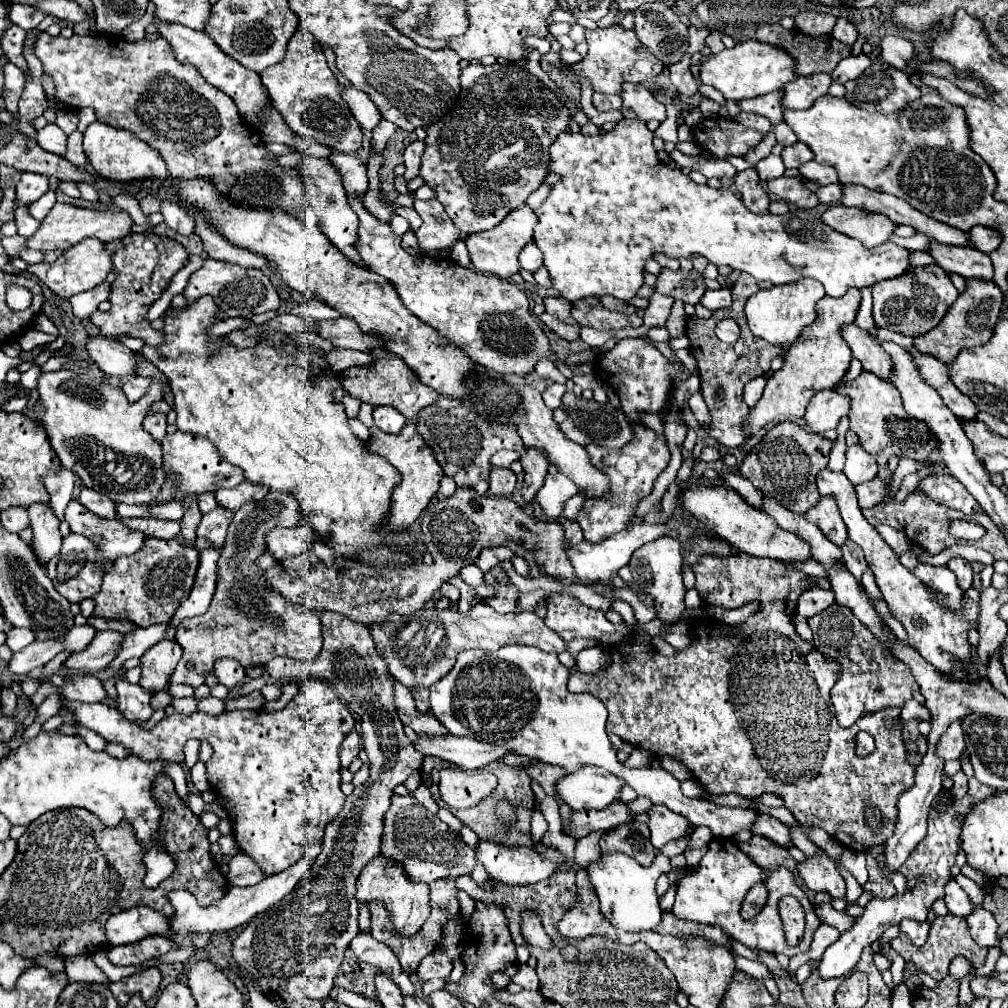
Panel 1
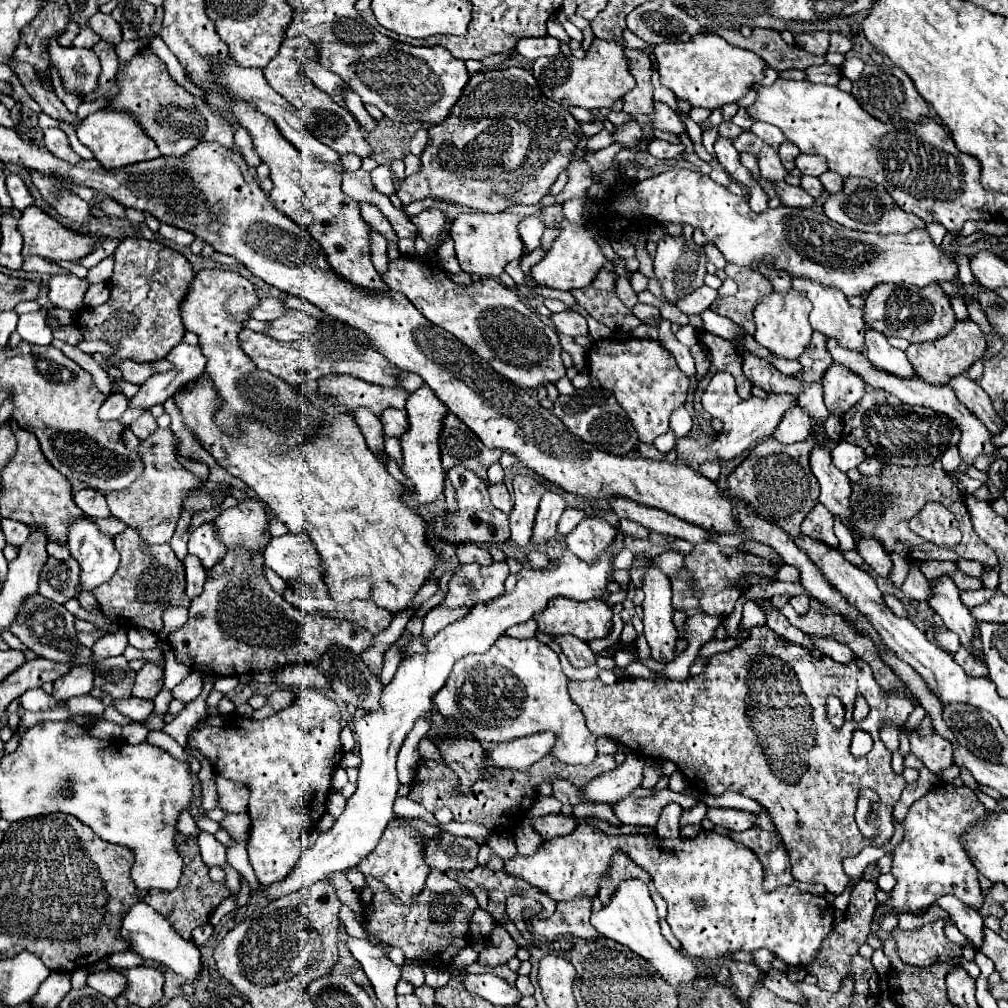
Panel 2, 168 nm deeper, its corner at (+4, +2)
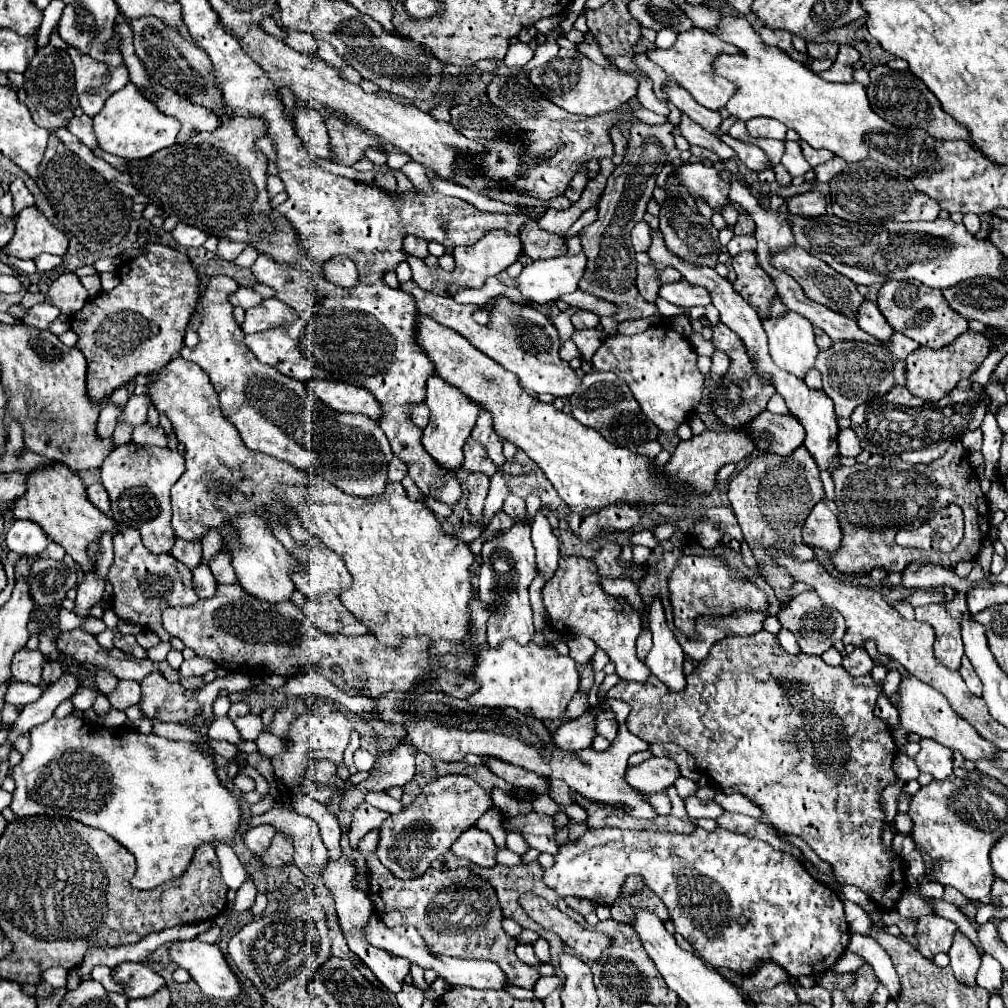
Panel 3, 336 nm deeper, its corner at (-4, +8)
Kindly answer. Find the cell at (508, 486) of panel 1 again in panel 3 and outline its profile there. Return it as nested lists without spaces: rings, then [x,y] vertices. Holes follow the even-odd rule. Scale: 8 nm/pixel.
[[[509,494],[509,496],[505,498],[503,512],[505,512],[507,516],[511,516],[515,522],[529,522],[529,516],[527,516],[527,512],[525,512],[525,500],[519,498],[519,496]]]

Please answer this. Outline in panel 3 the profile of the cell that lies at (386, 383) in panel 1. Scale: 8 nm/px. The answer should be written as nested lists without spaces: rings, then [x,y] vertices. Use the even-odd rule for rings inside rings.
[[[309,380],[307,390],[311,396],[321,400],[331,410],[359,412],[373,420],[381,418],[379,402],[365,388],[345,382],[333,382],[333,380]]]

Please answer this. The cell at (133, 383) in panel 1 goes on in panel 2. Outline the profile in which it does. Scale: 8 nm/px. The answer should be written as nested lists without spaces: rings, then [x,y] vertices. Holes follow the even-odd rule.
[[[113,392],[99,410],[101,420],[117,420],[129,408],[129,398],[123,392]]]

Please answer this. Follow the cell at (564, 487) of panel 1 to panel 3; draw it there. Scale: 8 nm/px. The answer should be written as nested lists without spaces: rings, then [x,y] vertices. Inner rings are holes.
[[[537,512],[535,520],[531,522],[531,540],[537,550],[537,572],[541,572],[547,582],[557,570],[559,538],[553,536],[551,524],[541,512]]]

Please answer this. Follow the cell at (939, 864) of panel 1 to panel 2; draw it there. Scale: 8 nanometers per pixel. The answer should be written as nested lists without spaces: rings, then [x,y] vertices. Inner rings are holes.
[[[937,784],[929,794],[913,802],[907,814],[907,828],[903,842],[897,844],[893,852],[893,868],[891,874],[895,876],[897,884],[891,890],[891,896],[885,902],[879,902],[873,914],[871,934],[879,932],[879,924],[885,916],[895,914],[915,914],[919,910],[929,908],[935,904],[943,894],[953,894],[963,900],[971,908],[979,908],[983,904],[977,870],[969,862],[969,856],[961,848],[957,836],[975,820],[981,820],[987,810],[977,800],[971,788],[967,786],[953,786],[953,784]]]

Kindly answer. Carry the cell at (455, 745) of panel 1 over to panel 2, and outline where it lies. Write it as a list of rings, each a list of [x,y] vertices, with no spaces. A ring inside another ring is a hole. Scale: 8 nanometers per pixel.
[[[541,732],[533,736],[515,738],[511,742],[487,746],[485,752],[489,752],[489,764],[493,764],[493,768],[509,768],[523,772],[537,760],[547,756],[553,744],[555,736],[551,732]]]

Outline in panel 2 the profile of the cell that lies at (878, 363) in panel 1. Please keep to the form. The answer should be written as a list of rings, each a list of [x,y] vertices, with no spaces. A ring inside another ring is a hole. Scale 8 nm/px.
[[[803,278],[793,280],[793,288],[807,292],[807,298],[813,304],[813,310],[809,314],[809,322],[811,322],[813,330],[825,334],[827,338],[837,340],[837,344],[841,344],[843,348],[849,348],[853,352],[865,352],[865,330],[867,330],[867,326],[863,322],[863,312],[849,306],[847,298],[839,290],[823,288],[819,284],[815,284],[811,280],[803,280]]]

